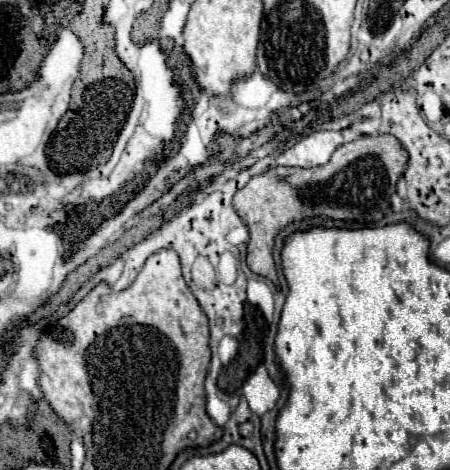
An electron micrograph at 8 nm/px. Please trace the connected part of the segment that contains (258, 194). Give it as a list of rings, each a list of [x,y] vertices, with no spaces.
[[[363,135],[357,141],[337,147],[329,163],[311,169],[271,167],[239,189],[233,197],[233,209],[249,227],[247,265],[253,273],[263,275],[277,283],[277,271],[273,263],[275,235],[289,221],[301,221],[303,217],[323,217],[337,221],[355,221],[359,227],[375,225],[391,205],[391,195],[399,175],[405,171],[407,153],[393,135]]]

